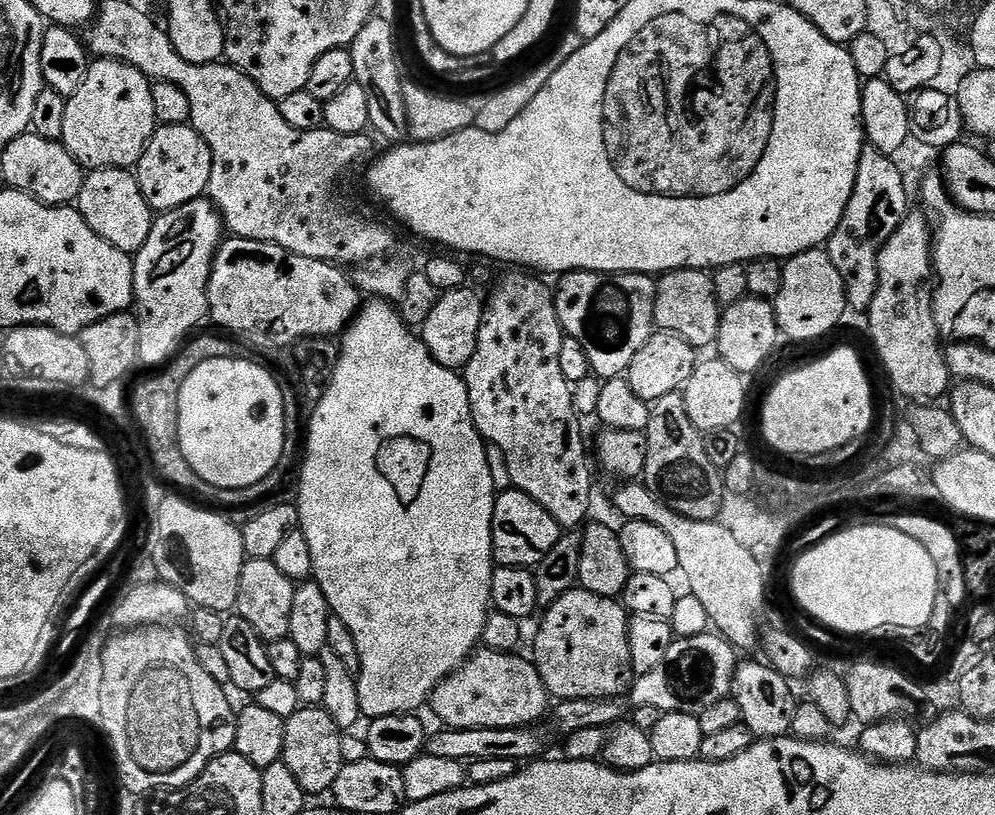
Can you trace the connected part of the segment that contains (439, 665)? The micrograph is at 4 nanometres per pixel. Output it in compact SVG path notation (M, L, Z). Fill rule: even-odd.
M379 298L369 299L356 313L356 319L344 329L338 344L339 360L335 370L331 371L331 381L324 389L324 397L311 409L312 421L306 424L308 457L300 472L298 489L299 529L306 534L306 543L310 545L310 554L314 557L312 576L315 583L322 586L322 594L326 594L332 615L350 626L350 634L354 634L354 642L358 642L358 702L361 713L368 718L399 712L412 714L420 710L416 708L423 704L425 707L431 701L434 689L477 651L483 641L486 618L492 608L492 519L498 493L494 477L490 474L490 462L486 462L486 441L472 417L470 394L463 375L439 364L424 345L423 339L412 332L415 331L404 321L401 309L395 303Z

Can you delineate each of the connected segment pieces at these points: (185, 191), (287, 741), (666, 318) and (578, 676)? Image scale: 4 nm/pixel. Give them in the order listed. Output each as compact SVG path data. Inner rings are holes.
M188 124L160 126L150 138L134 175L153 213L159 214L201 199L208 191L211 165L210 150L195 128Z
M301 706L290 719L284 722L284 755L286 766L294 773L294 778L302 785L302 790L309 794L327 793L334 786L334 778L346 763L344 740L341 728L334 718L324 712L320 706Z
M683 268L663 273L656 280L656 328L678 334L697 350L711 349L718 338L722 305L714 294L714 282L707 271Z
M575 587L547 605L544 621L536 632L534 663L542 682L548 687L549 697L557 701L578 698L620 698L629 691L634 679L628 641L629 613L619 599L590 594L585 588Z

